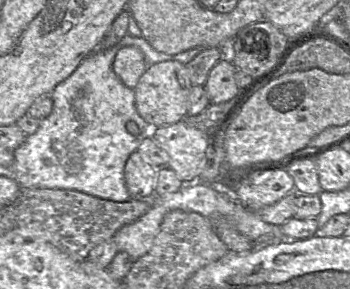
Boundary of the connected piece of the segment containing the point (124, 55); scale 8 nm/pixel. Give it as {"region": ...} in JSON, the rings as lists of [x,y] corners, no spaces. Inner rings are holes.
{"region":[[[125,46],[115,55],[112,67],[124,85],[134,89],[148,66],[138,47]]]}

